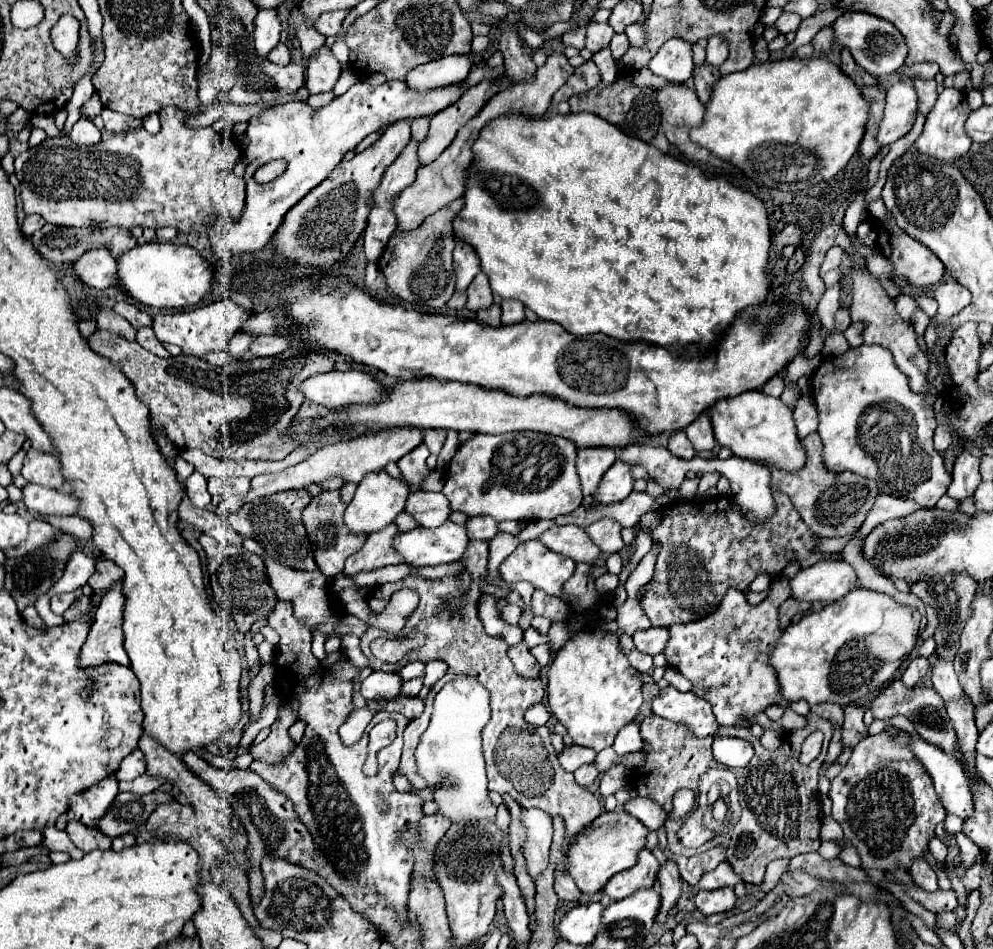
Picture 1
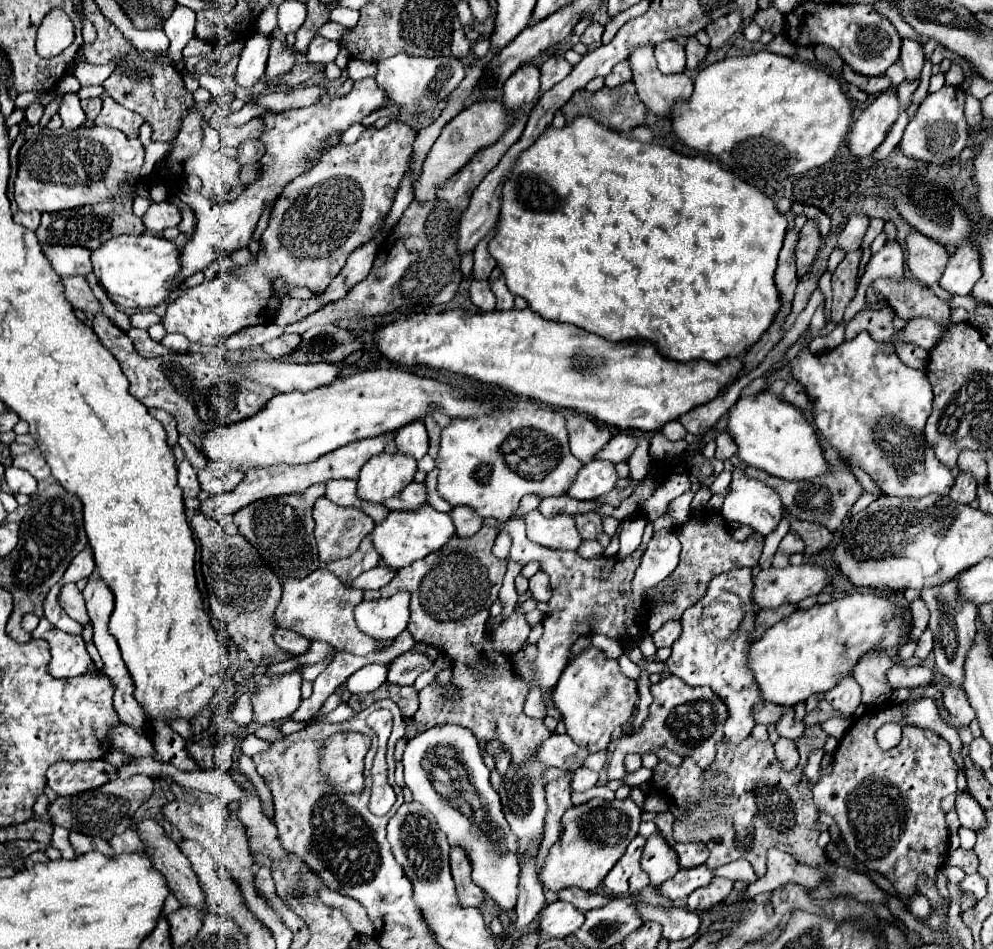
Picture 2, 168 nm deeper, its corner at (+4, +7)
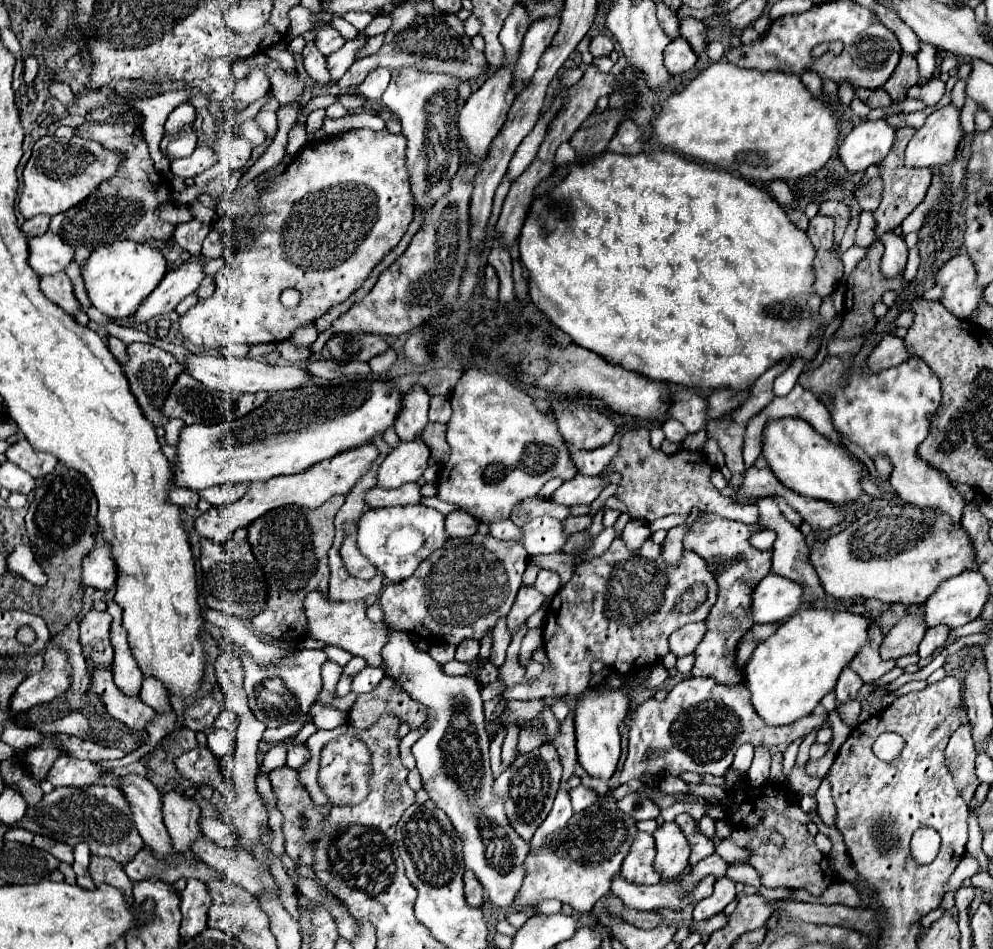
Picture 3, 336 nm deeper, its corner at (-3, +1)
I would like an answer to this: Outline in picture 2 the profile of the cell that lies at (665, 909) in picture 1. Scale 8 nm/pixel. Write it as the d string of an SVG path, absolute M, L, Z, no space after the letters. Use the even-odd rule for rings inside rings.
M659 831L647 839L647 845L641 857L641 867L643 871L647 871L653 887L671 879L679 871L677 853L667 845L667 841Z

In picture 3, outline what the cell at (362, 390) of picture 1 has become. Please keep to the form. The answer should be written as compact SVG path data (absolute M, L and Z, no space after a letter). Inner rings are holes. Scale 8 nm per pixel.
M190 355L188 365L184 367L190 375L194 375L194 379L198 379L200 383L204 383L210 389L218 389L218 391L226 391L226 393L258 393L258 391L288 391L288 389L296 389L302 387L306 383L310 383L312 375L300 367L288 365L268 365L250 357L238 359L238 357L226 357L226 355L218 355L218 357L210 357L210 355Z

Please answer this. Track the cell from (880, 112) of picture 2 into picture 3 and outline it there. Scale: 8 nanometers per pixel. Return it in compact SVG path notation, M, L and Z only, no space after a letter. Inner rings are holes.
M886 119L862 121L842 141L838 155L848 171L862 173L868 165L882 161L896 137L896 129Z

